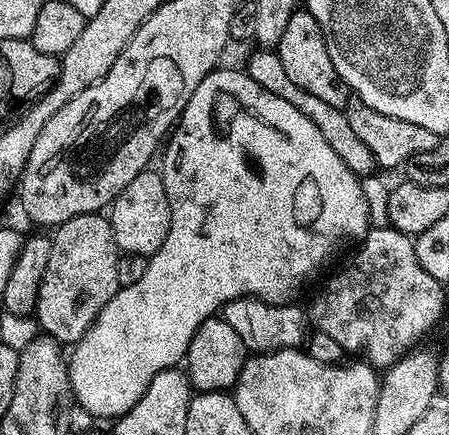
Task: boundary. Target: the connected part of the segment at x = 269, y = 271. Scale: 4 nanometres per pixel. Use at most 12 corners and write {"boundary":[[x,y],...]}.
{"boundary":[[220,66],[162,149],[169,234],[74,345],[124,416],[238,296],[290,304],[370,214],[292,103]]}

